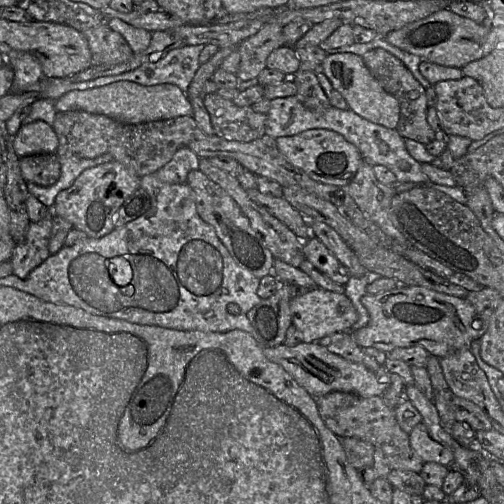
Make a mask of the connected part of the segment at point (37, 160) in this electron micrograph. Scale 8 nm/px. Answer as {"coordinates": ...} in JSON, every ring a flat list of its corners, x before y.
{"coordinates":[[41,153,22,157,20,171,26,183,49,187,61,175,61,164,56,153]]}

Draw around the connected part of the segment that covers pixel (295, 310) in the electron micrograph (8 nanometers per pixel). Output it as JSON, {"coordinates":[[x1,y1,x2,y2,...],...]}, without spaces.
{"coordinates":[[314,287,308,293,292,298,290,301,292,325,302,334,302,342,312,343,326,335,350,331,358,320,358,313,353,303,344,293,331,292]]}

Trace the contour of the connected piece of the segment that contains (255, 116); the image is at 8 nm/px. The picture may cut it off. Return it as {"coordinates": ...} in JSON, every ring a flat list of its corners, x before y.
{"coordinates":[[217,92,203,97,217,136,226,140,250,142,266,134,267,114,255,112,251,106,239,107]]}

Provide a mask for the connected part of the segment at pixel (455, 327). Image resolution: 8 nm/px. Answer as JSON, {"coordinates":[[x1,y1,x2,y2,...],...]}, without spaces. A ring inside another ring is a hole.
{"coordinates":[[398,285,391,290,377,294,366,293,361,298,362,304,369,313,369,322,351,335,360,347,372,347,383,352,389,352,397,347,421,346,429,355,439,359,461,348,470,350,473,340,479,339,486,331,489,322,486,317,477,313,474,306,465,298,460,298,436,292,421,286]]}

